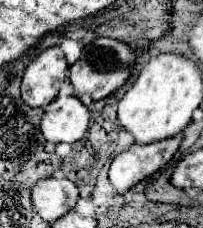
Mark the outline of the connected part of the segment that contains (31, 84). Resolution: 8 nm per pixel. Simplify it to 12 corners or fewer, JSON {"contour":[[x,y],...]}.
{"contour":[[60,46],[42,50],[24,70],[22,96],[44,108],[64,84]]}

